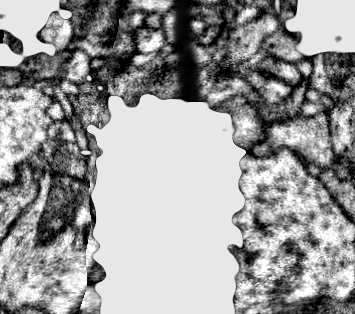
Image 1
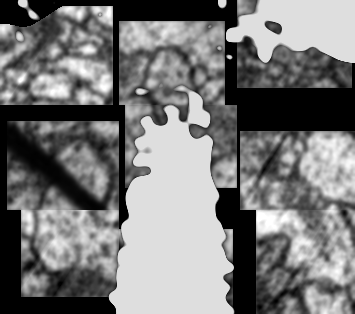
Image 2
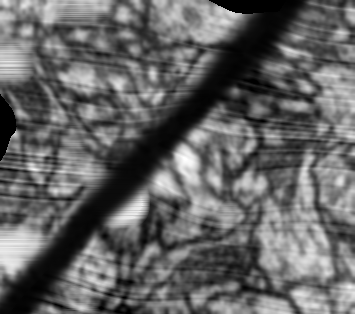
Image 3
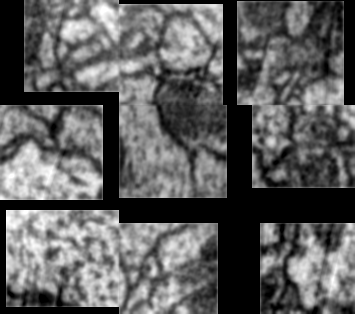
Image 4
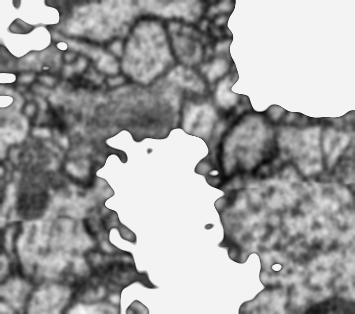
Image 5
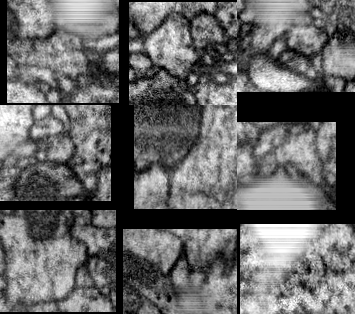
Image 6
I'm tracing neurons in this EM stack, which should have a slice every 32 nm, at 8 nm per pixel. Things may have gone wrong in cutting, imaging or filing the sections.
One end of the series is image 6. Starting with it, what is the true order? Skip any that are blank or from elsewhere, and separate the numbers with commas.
6, 4, 1, 3, 5, 2

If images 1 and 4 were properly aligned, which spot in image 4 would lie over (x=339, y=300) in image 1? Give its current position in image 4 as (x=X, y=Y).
(x=19, y=295)

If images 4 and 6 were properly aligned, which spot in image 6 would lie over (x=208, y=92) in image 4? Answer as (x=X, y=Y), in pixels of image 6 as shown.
(x=142, y=92)

